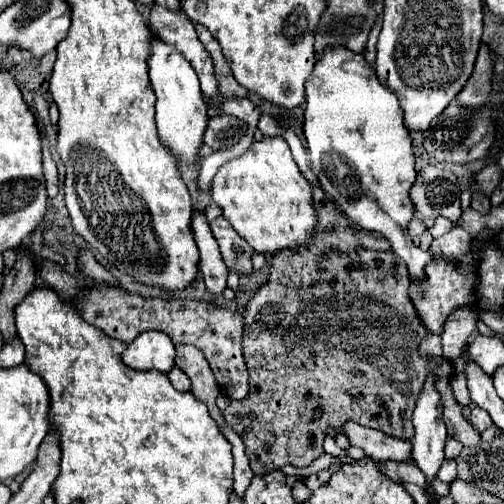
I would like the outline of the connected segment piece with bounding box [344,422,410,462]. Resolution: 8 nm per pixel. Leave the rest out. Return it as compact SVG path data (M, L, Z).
M344 422L344 436L352 446L362 448L374 460L398 460L408 462L410 450L406 440L398 440L382 430L366 428L356 422Z

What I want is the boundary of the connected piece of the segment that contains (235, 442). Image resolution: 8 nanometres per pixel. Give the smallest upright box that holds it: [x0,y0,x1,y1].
[222,426,252,496]

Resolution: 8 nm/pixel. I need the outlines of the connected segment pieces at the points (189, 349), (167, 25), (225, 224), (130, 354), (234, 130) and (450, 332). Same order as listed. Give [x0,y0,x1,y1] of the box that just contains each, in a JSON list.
[[176,344,226,428],[150,4,218,98],[210,216,254,274],[122,330,174,374],[204,114,248,150],[442,306,476,360]]

